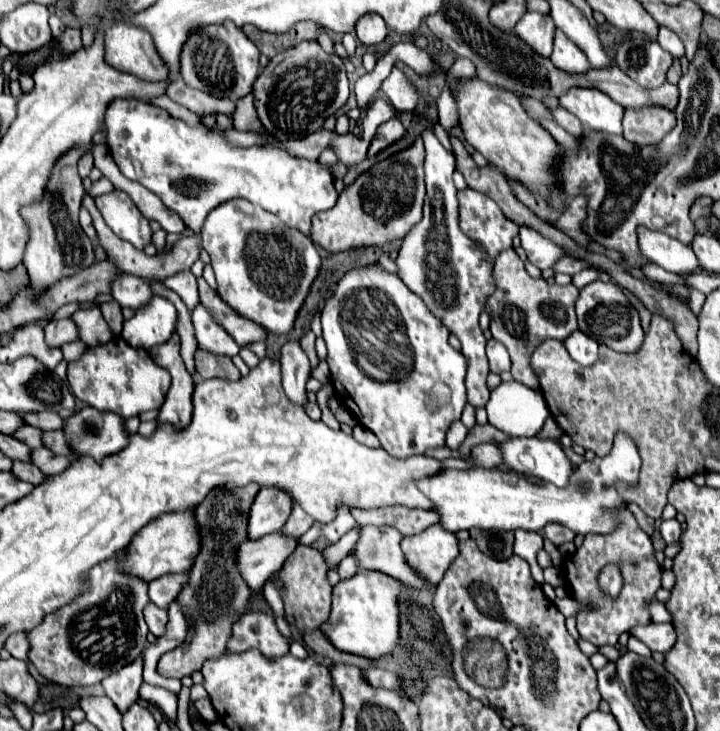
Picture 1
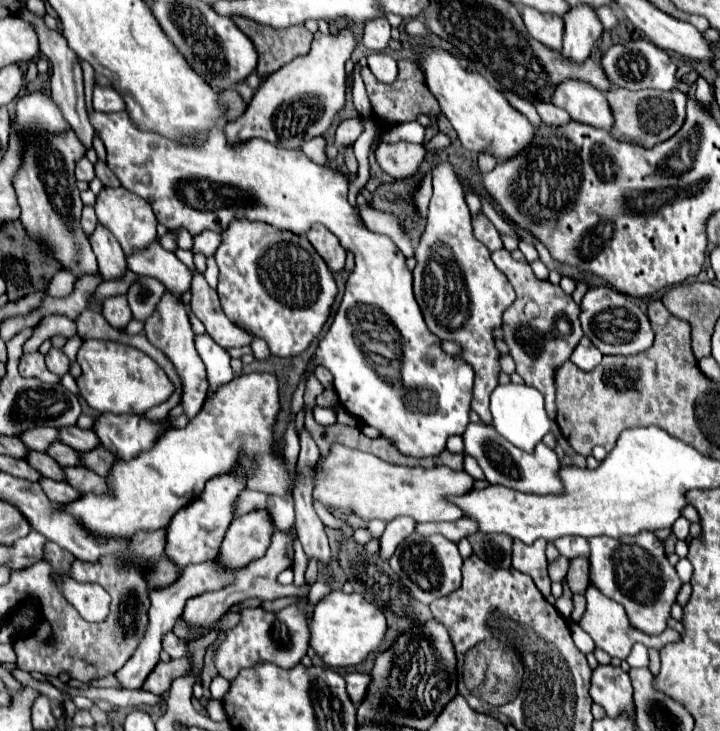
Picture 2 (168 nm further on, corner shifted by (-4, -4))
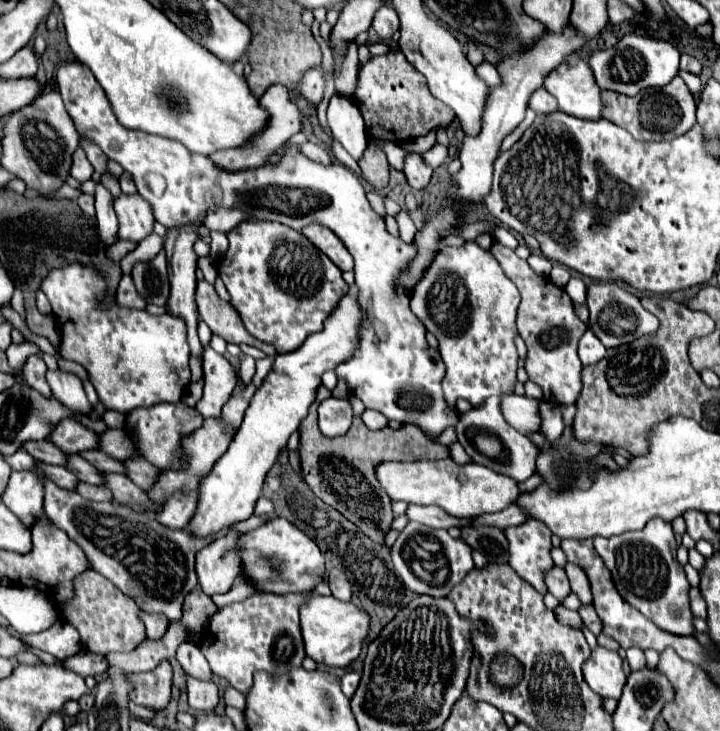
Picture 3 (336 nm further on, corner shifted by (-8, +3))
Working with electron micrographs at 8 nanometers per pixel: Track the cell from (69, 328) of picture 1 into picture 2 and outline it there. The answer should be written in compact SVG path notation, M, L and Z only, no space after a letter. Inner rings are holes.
M52 346L50 352L46 354L46 366L48 366L54 374L58 374L58 376L64 376L64 374L68 372L68 364L70 364L70 360L68 360L66 354L62 352L62 348Z

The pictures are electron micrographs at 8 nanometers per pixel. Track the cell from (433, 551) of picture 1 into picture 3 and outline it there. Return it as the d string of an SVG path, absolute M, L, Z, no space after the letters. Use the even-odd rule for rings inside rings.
M410 521L410 523L406 525L406 529L402 529L400 537L396 539L396 543L392 545L390 551L392 551L392 563L394 563L396 575L402 579L402 583L404 583L408 589L412 589L412 591L416 591L416 593L428 593L428 595L436 595L436 597L444 595L444 597L446 597L446 595L452 591L452 587L458 585L458 583L474 569L474 559L472 559L472 549L470 549L470 545L466 545L462 539L450 537L448 531L444 531L444 529L432 529L432 527L426 527L426 525L416 523L416 521ZM414 561L418 561L418 563L422 565L422 569L428 571L428 573L432 573L432 575L434 575L438 569L446 567L446 569L448 569L448 577L444 579L442 585L432 585L432 583L420 579L420 577L414 573L414 569L412 569L412 563L414 563Z

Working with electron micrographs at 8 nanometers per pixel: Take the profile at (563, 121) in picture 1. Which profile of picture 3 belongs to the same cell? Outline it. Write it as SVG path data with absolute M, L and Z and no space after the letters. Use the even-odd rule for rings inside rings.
M540 87L540 89L536 89L536 91L532 93L532 97L530 97L530 101L528 101L528 107L530 107L534 113L544 113L544 115L548 115L548 113L552 113L552 111L558 109L556 99L554 99L544 87Z

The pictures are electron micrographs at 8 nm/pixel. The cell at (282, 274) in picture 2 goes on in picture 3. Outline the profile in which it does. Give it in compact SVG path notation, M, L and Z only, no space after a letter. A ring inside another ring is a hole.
M244 221L228 231L228 241L228 251L216 261L218 275L224 281L232 305L240 313L246 329L260 341L274 345L278 353L296 351L308 335L322 331L324 319L348 293L348 283L342 279L342 271L302 233L288 229L286 225L274 221Z

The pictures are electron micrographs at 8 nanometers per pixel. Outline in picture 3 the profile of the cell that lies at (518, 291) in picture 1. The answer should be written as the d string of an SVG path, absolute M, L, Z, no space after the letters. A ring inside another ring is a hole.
M500 243L492 245L492 255L504 269L504 273L514 281L522 295L522 303L518 307L518 331L520 337L526 341L528 357L526 357L526 373L530 381L542 387L544 401L556 403L556 405L570 405L576 403L582 391L582 363L578 359L576 347L580 337L586 331L586 325L576 317L572 299L568 293L556 285L552 285L550 279L544 279L536 275L530 265L516 257L514 249L508 249Z

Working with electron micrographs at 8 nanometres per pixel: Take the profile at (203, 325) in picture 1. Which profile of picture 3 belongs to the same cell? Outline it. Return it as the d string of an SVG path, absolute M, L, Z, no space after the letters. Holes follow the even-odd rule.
M212 347L204 351L204 397L196 409L202 417L220 417L220 409L232 395L236 385L236 373L232 365L218 355Z

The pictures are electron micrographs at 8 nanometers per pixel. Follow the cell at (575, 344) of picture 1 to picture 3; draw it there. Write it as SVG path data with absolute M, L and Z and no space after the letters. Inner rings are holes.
M588 329L580 343L578 343L578 357L582 361L582 365L594 365L598 363L602 357L606 355L606 347L600 343L600 339L594 337L594 333Z

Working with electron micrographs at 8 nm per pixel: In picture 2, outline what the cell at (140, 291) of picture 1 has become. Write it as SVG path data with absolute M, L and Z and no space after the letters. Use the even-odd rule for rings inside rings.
M98 224L96 232L90 236L90 244L94 248L94 254L98 258L100 276L104 280L120 280L128 272L126 254L122 252L120 244L114 240L114 236Z

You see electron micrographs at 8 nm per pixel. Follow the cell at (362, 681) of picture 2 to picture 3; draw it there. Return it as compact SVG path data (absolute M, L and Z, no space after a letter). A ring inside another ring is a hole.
M348 671L348 673L340 679L340 683L342 683L342 693L344 693L348 699L350 699L352 693L356 691L358 681L360 681L360 673L356 673L356 671Z

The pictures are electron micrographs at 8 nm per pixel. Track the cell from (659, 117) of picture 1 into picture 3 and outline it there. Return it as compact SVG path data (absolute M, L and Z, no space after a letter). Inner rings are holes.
M674 77L674 81L660 89L644 89L636 97L602 91L602 103L602 117L622 129L628 129L628 133L640 141L672 139L690 131L696 125L696 101L680 77Z

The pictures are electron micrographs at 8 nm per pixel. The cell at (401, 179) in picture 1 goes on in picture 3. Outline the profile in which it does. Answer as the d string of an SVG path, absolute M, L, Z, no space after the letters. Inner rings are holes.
M308 225L302 229L302 235L306 235L306 239L316 245L322 253L326 253L332 263L336 263L338 269L342 271L352 271L354 269L354 261L352 255L348 253L348 249L342 245L340 239L336 239L336 235L322 225Z

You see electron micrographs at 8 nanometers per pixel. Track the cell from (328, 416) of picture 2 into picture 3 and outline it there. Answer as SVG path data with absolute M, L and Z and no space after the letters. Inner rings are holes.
M330 397L318 407L318 427L326 437L344 435L352 425L352 405L348 399Z

